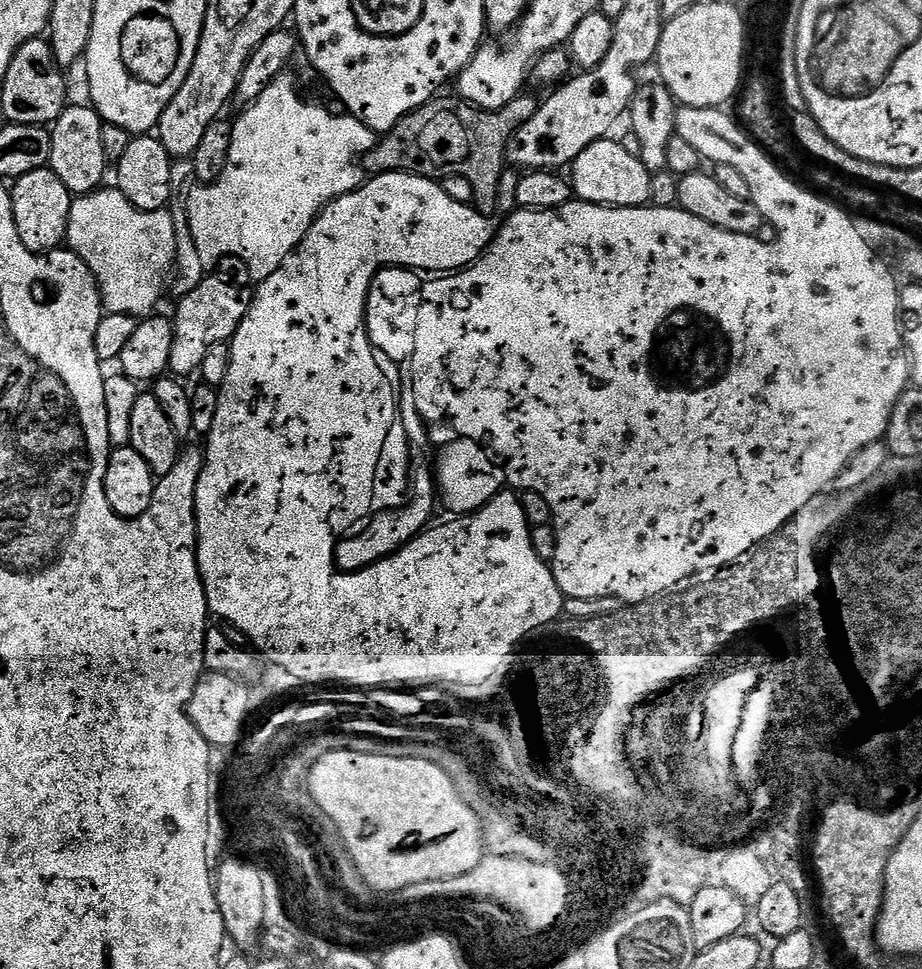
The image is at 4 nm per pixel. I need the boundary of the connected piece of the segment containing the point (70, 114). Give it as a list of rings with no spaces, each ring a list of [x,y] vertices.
[[[69,106],[51,125],[52,145],[48,163],[52,172],[58,174],[58,178],[62,178],[64,185],[74,194],[97,191],[105,183],[104,171],[110,168],[108,155],[102,146],[102,130],[105,126],[96,109],[91,106]]]

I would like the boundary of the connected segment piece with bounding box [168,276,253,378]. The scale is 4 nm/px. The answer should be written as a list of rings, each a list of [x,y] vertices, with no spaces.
[[[212,276],[201,284],[196,284],[180,300],[176,308],[176,316],[172,320],[174,330],[174,346],[170,346],[169,369],[177,377],[185,378],[191,374],[199,373],[202,358],[213,346],[228,344],[238,330],[242,318],[246,318],[248,308],[252,304],[253,293],[231,284],[228,280],[219,280]]]

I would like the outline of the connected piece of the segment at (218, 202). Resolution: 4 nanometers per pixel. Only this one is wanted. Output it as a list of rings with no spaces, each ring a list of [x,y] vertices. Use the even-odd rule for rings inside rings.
[[[282,74],[273,84],[266,86],[262,94],[253,104],[247,105],[244,112],[232,124],[232,145],[230,146],[230,158],[226,170],[222,170],[222,178],[218,178],[213,184],[200,184],[188,196],[188,228],[192,231],[192,244],[196,247],[196,256],[200,259],[200,264],[204,268],[212,268],[223,256],[237,256],[242,263],[248,267],[248,276],[253,282],[259,282],[270,278],[282,262],[290,253],[296,251],[297,246],[302,242],[302,238],[310,230],[310,226],[316,221],[316,217],[323,212],[327,204],[332,200],[337,200],[340,196],[350,194],[359,188],[366,179],[364,165],[362,163],[368,151],[375,146],[378,136],[372,132],[361,120],[355,120],[353,116],[339,114],[335,116],[332,112],[327,112],[324,108],[319,108],[316,104],[307,104],[302,97],[296,93],[296,88],[292,85],[292,80],[288,74]]]

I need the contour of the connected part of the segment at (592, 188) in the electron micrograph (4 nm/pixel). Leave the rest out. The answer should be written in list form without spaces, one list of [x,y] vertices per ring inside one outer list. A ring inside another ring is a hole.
[[[605,138],[586,146],[586,150],[582,150],[582,154],[578,154],[578,158],[570,165],[571,172],[570,183],[575,195],[587,204],[605,204],[607,208],[642,208],[650,201],[652,173],[640,161],[640,157],[629,154],[620,145],[619,139]]]

